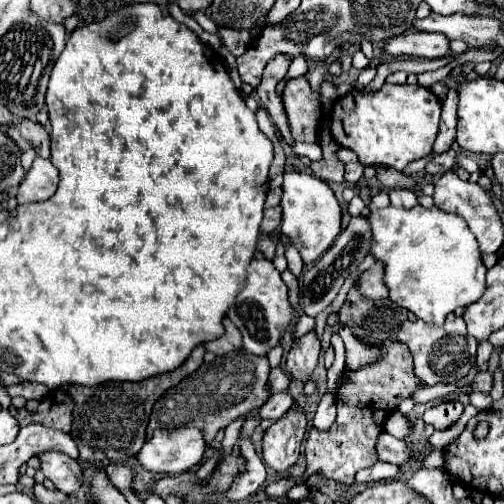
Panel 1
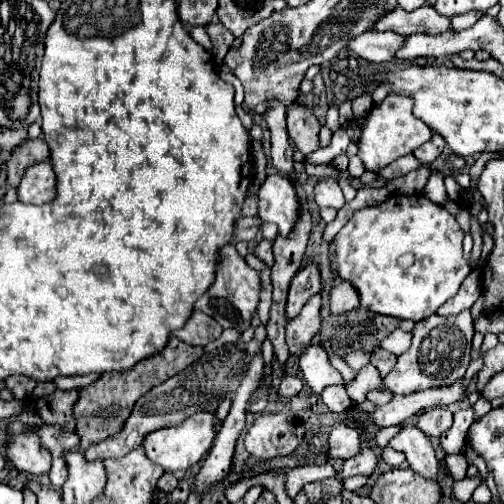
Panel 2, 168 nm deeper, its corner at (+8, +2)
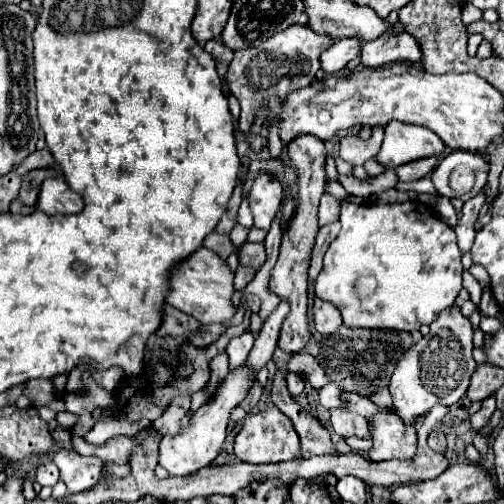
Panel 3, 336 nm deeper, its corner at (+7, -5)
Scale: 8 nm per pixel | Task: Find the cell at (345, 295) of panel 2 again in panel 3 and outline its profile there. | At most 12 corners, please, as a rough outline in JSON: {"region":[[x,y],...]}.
{"region":[[313,299],[315,327],[333,335],[343,325],[333,303]]}

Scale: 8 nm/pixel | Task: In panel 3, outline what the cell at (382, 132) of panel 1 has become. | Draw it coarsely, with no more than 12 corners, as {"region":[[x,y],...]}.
{"region":[[391,121],[375,161],[385,169],[441,155],[433,131]]}

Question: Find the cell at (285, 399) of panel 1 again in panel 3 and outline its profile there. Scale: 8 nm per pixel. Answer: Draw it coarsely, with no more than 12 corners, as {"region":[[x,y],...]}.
{"region":[[297,373],[287,375],[287,387],[291,397],[303,393],[305,381]]}

